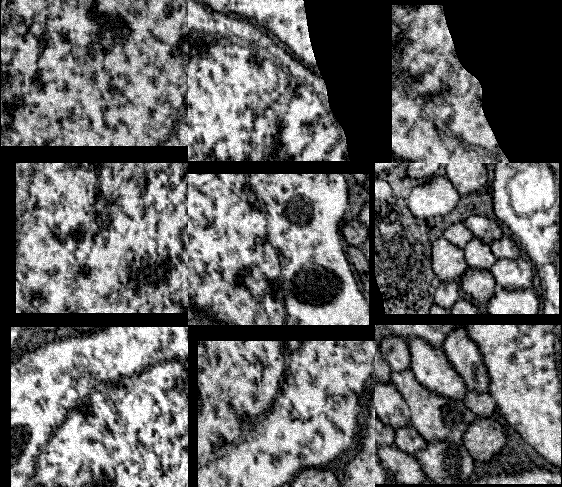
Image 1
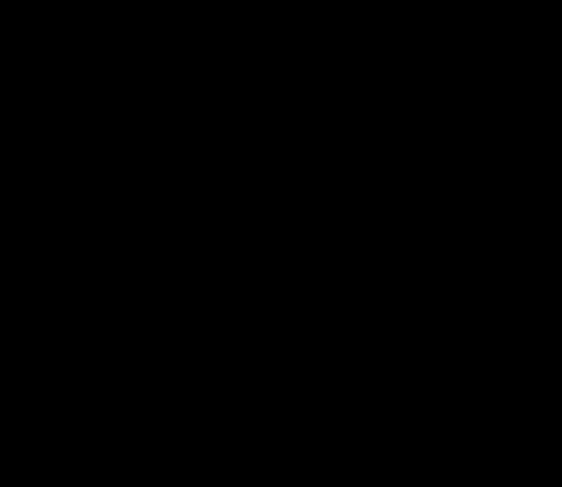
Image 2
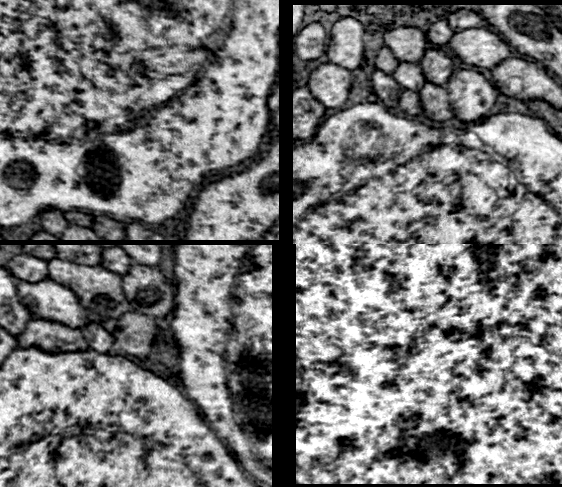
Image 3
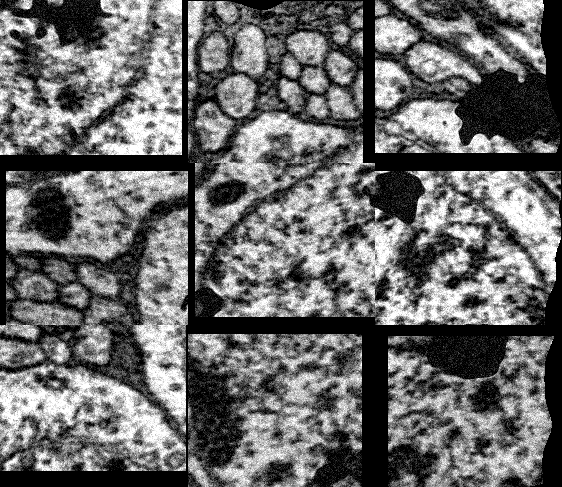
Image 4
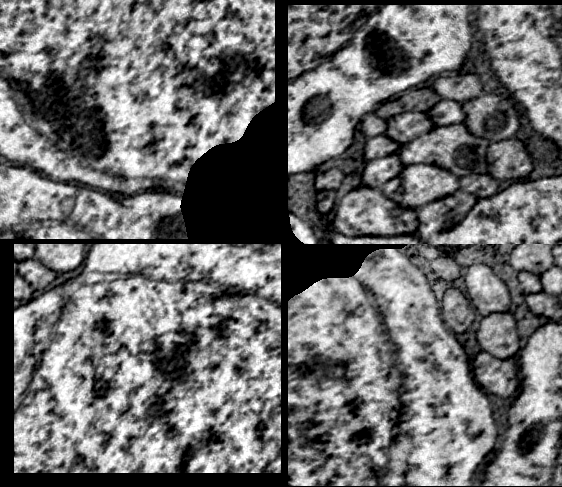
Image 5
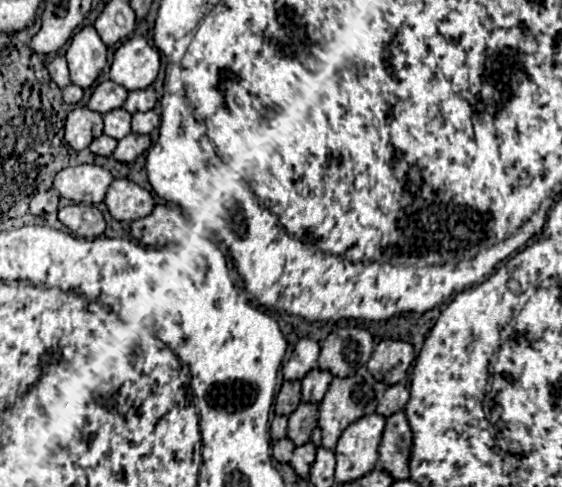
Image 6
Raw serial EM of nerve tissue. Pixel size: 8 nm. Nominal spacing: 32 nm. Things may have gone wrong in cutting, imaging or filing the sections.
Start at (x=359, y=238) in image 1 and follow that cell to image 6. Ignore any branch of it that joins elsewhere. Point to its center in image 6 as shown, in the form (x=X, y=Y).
(x=283, y=449)

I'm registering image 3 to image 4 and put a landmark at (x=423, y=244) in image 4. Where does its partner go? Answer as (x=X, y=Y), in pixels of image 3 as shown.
(x=492, y=240)

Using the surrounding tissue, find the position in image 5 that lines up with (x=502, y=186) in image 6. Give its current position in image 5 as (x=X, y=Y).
(x=139, y=138)

